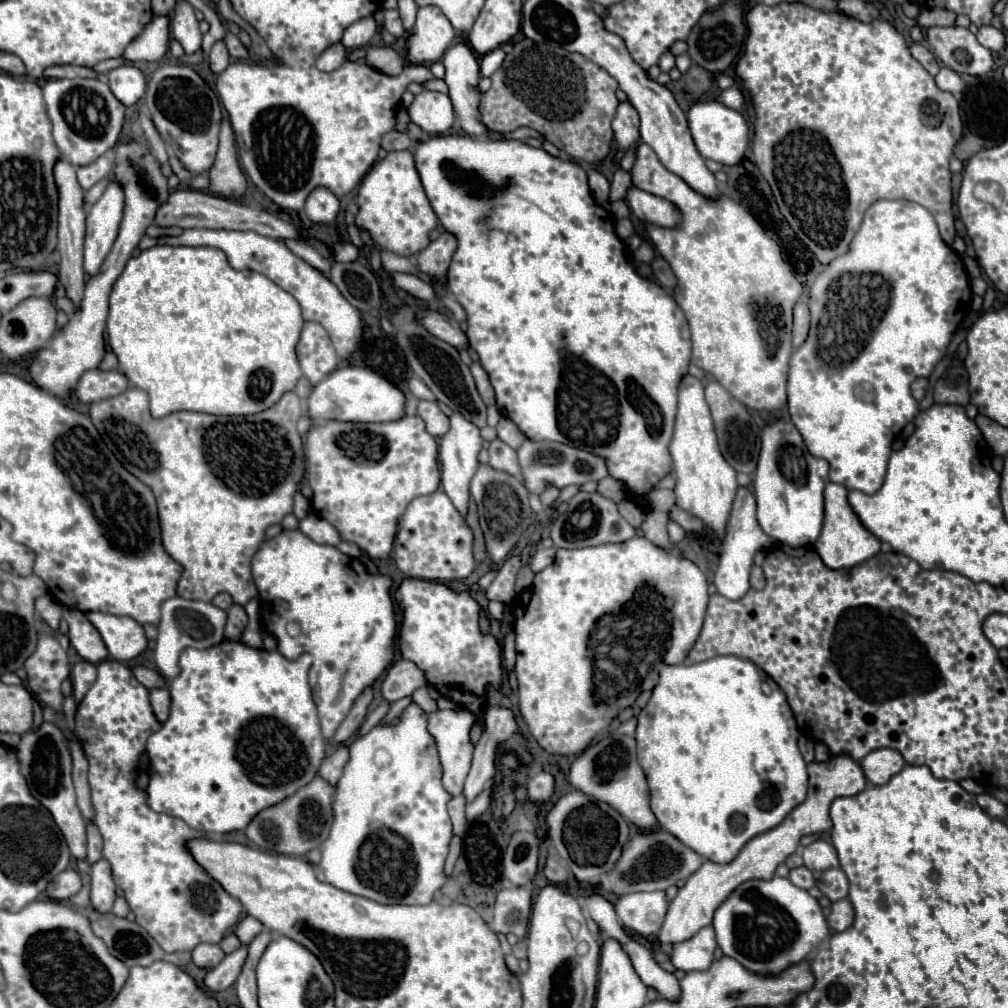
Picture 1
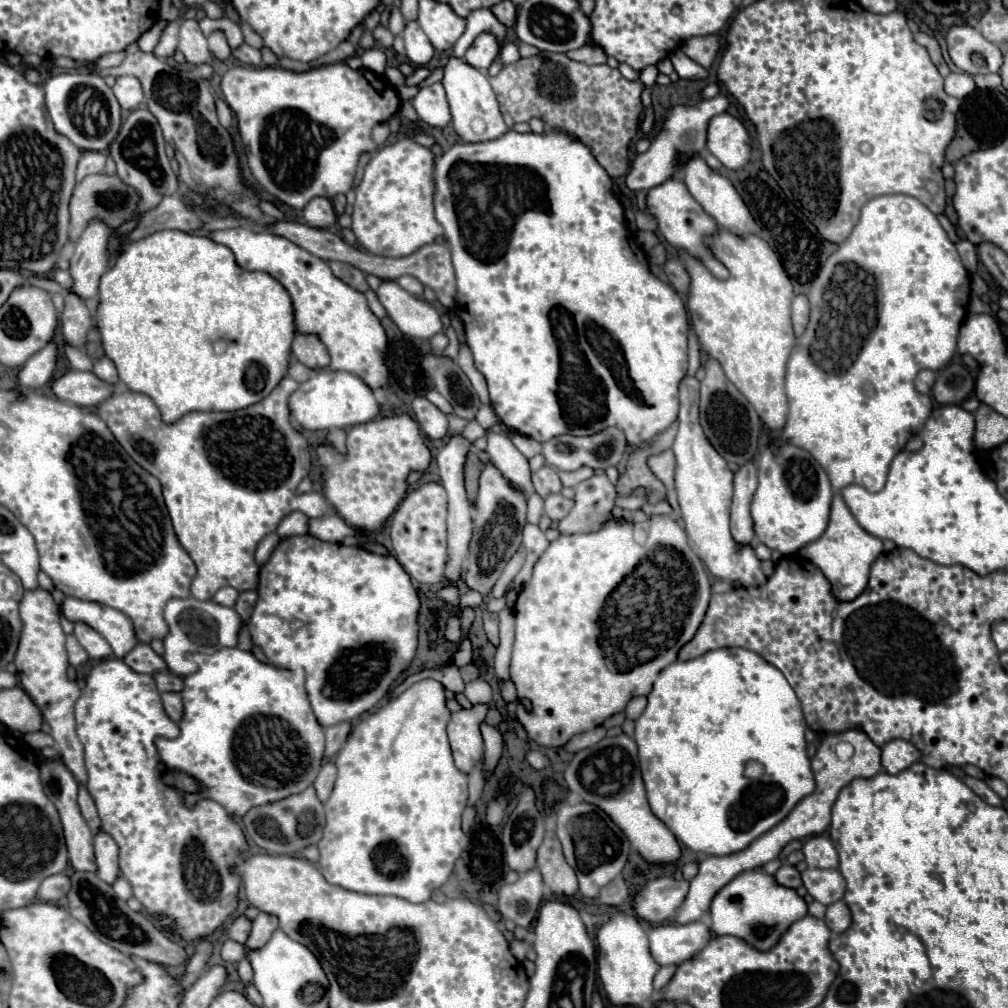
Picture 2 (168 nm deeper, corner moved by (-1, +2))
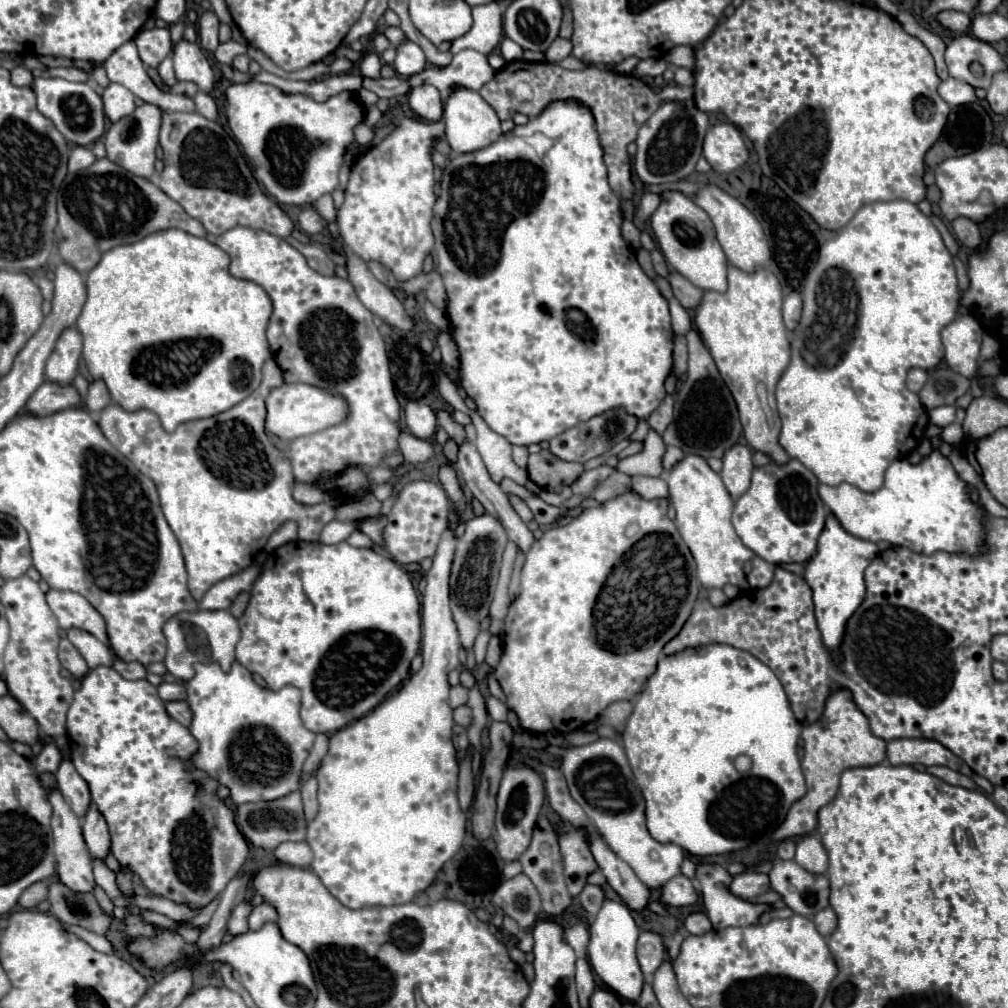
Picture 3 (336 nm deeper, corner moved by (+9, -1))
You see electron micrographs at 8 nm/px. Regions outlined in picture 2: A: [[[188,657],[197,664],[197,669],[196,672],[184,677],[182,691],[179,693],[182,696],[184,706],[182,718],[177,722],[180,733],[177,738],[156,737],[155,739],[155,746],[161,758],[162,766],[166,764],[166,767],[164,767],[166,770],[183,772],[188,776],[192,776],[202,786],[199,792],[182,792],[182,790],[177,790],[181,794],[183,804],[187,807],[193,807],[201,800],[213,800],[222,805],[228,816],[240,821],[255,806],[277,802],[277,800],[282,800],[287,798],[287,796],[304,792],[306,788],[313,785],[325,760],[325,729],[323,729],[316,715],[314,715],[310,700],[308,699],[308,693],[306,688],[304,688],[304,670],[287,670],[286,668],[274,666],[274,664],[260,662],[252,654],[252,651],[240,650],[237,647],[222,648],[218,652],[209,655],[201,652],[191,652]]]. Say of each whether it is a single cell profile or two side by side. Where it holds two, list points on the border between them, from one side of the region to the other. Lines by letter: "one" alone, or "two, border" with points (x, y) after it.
A: one

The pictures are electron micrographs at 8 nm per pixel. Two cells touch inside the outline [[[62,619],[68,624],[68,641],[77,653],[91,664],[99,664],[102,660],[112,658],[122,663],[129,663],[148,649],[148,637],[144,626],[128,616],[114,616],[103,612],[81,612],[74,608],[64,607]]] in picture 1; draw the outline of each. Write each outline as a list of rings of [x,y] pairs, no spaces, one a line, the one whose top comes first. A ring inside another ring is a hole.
[[[64,607],[62,619],[69,626],[68,641],[70,641],[70,645],[75,648],[84,662],[96,665],[102,660],[110,658],[105,642],[95,626],[88,622],[86,613]]]
[[[97,611],[87,612],[86,616],[101,635],[110,658],[127,664],[148,649],[144,626],[133,618]]]

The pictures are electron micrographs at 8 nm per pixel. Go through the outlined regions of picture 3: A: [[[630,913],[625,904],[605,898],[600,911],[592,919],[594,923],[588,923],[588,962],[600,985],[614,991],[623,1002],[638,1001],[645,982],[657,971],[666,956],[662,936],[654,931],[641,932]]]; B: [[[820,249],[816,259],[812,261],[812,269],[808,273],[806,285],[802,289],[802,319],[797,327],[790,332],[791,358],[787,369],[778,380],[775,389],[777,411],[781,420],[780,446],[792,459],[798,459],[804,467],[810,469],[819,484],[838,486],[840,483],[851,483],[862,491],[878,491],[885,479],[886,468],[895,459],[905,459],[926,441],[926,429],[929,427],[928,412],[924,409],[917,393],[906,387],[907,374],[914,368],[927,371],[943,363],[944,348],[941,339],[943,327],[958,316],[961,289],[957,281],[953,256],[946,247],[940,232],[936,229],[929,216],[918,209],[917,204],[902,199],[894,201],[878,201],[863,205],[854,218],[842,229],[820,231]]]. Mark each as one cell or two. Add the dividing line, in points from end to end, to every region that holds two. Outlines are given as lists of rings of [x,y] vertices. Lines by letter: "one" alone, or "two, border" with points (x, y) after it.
A: two, border (641, 932), (637, 937), (635, 953), (641, 973), (647, 979)
B: one

